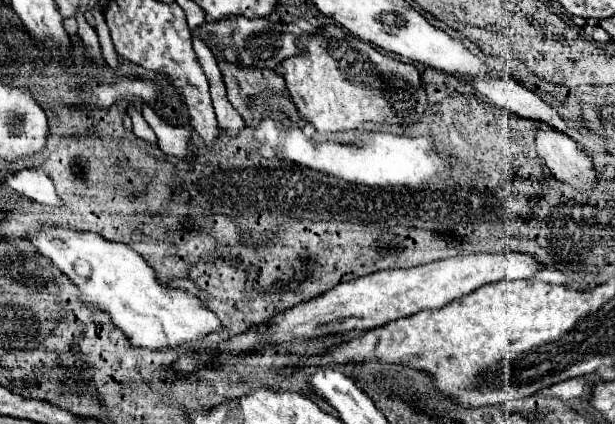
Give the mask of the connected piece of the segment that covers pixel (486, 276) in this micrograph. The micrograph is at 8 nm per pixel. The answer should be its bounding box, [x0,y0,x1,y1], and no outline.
[220,253,546,353]

